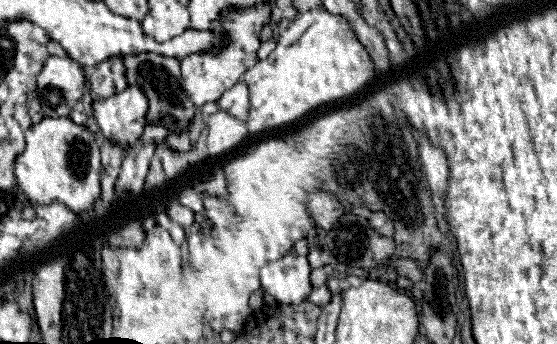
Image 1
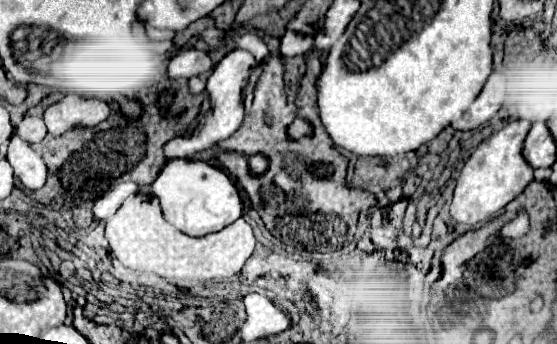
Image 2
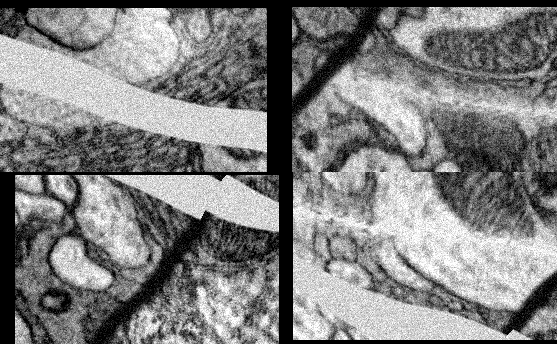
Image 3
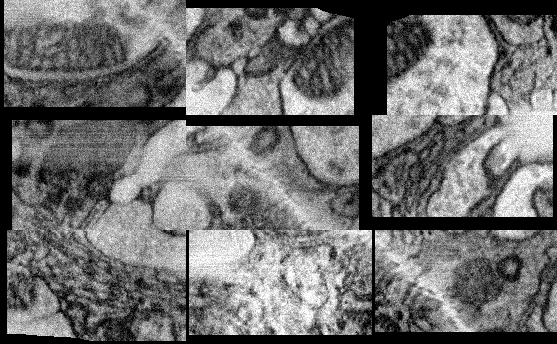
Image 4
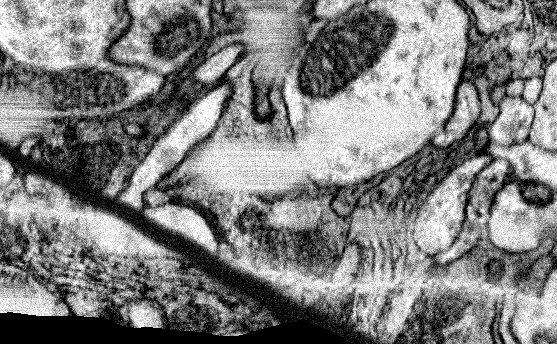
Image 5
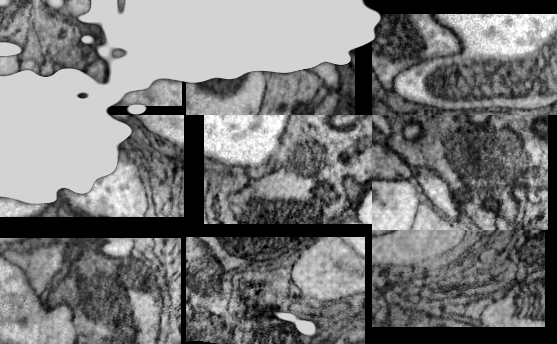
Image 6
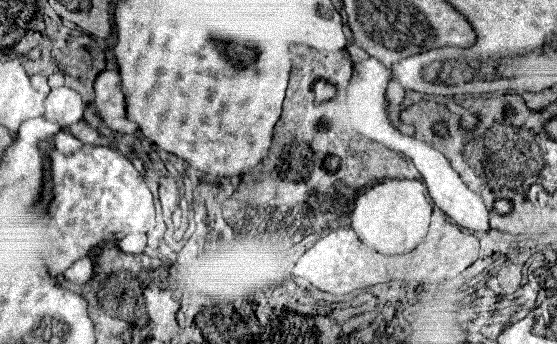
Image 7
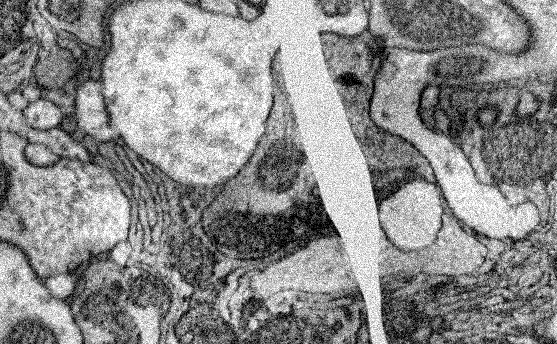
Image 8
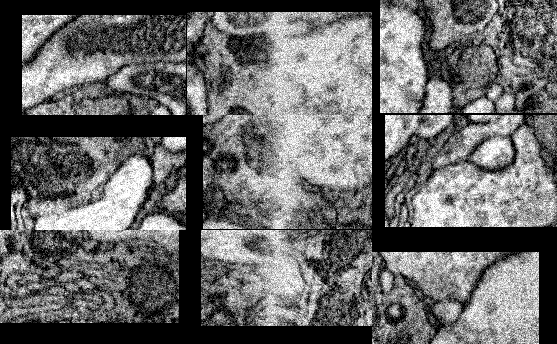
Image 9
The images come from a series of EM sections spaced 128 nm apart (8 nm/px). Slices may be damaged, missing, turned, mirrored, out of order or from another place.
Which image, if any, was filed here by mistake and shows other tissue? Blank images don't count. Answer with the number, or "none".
1

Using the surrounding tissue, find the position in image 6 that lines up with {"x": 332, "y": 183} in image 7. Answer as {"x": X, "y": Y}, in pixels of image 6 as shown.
{"x": 349, "y": 177}

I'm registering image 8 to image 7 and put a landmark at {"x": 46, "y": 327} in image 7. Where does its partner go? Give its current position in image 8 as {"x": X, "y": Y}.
{"x": 22, "y": 335}

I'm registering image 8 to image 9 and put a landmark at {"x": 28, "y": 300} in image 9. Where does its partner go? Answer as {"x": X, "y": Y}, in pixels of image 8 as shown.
{"x": 543, "y": 323}

